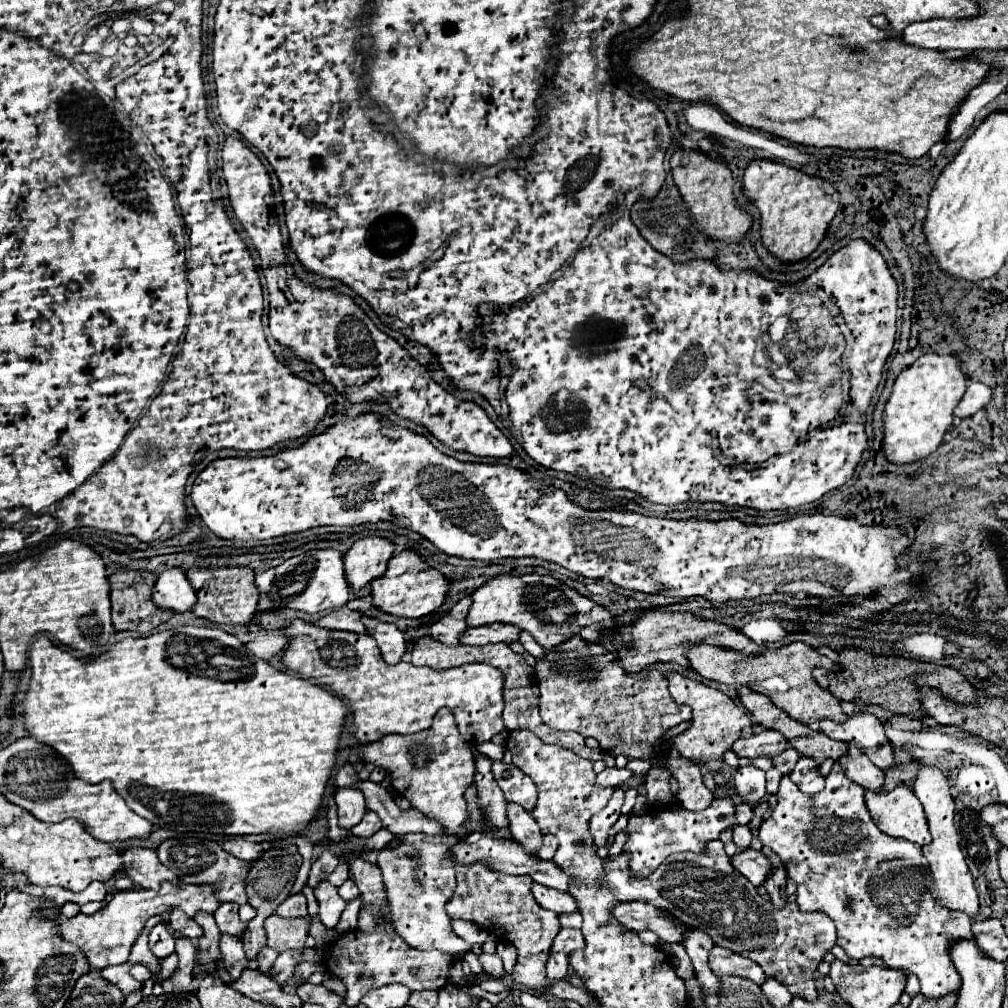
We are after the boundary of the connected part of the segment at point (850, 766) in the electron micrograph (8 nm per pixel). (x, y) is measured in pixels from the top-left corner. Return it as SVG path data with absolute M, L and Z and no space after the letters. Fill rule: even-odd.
M850 746L848 754L844 758L838 758L838 762L846 770L848 778L852 778L862 788L870 788L876 792L882 790L884 784L882 770L878 766L872 766L872 762L860 750L856 750L856 746Z

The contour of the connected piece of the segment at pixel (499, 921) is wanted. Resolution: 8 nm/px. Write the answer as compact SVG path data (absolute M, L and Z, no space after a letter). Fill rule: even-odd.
M482 862L472 864L466 872L456 874L456 890L446 906L450 918L470 920L478 926L484 926L490 934L498 936L504 942L510 942L518 950L518 962L512 970L514 982L526 986L528 990L544 990L548 986L546 978L546 960L550 954L552 940L560 930L558 916L550 910L544 910L532 896L530 886L532 878L528 876L510 876L498 870L482 866Z

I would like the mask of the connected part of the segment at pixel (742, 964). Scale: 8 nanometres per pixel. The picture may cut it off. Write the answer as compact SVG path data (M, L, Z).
M718 946L712 948L708 962L710 962L712 972L718 974L718 976L734 974L734 976L748 978L748 980L752 980L756 984L762 984L766 980L764 970L760 966L756 966L756 962L752 962L750 958L744 958L744 956L736 954L736 952L718 948Z

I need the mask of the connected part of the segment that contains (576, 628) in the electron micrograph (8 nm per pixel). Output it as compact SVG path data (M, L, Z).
M536 572L524 576L498 574L488 582L484 582L480 588L476 588L470 594L470 598L472 606L466 618L468 626L484 626L488 622L512 624L530 632L534 640L546 650L558 646L560 642L568 640L574 634L582 636L586 642L596 642L604 630L616 626L612 614L604 606L588 600L574 588L562 584L560 580Z

